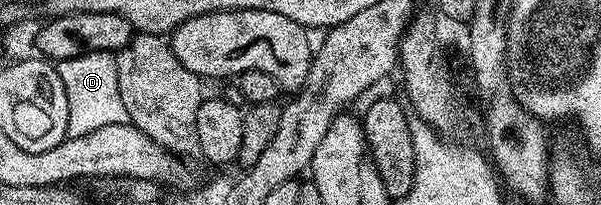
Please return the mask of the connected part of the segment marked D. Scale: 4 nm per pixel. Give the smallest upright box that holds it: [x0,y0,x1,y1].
[58,53,128,136]

